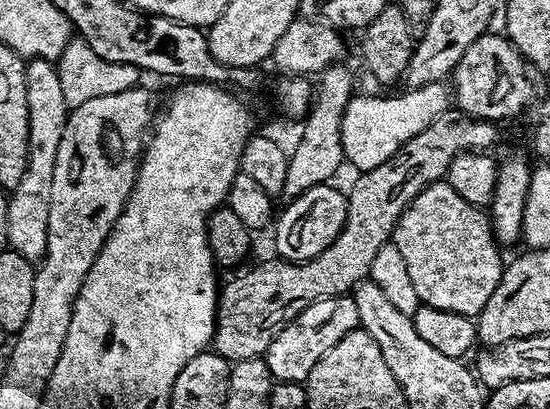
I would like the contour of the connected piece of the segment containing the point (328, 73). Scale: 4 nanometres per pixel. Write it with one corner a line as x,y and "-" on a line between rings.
341,63
326,68
317,77
316,95
313,97
310,111
305,117
306,125
302,128
302,137
298,140
294,152
289,153
288,178
284,178
282,196
293,198
304,194
304,190
312,190
312,186
331,183
338,172
338,167
343,167
342,141
344,139
344,125
342,115
348,106
355,91
354,80
350,72
342,68

